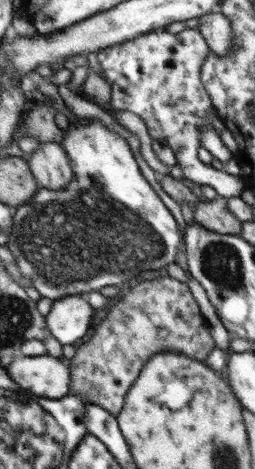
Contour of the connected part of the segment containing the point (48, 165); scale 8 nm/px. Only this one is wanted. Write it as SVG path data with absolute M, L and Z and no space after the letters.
M41 143L33 153L26 156L26 161L39 187L65 189L74 178L72 166L60 143Z

